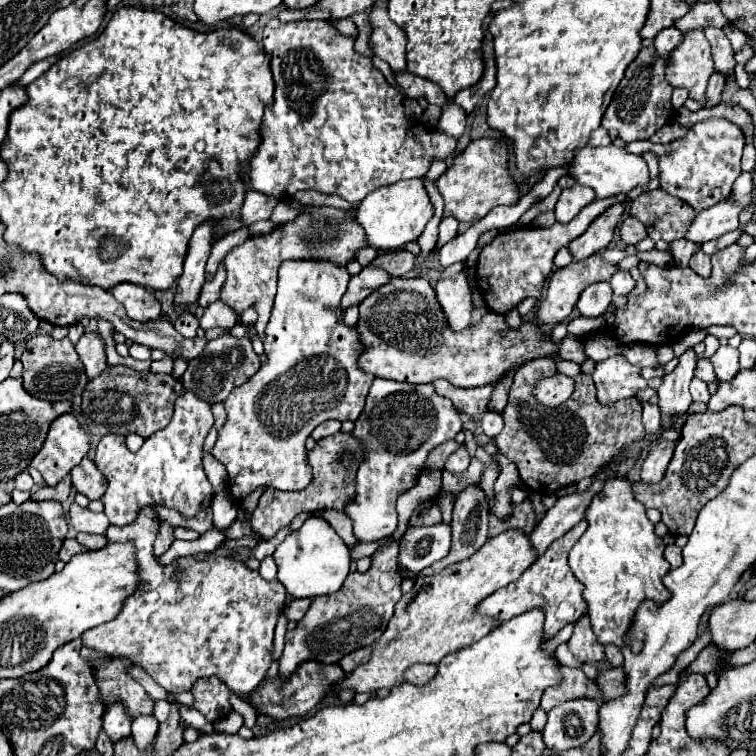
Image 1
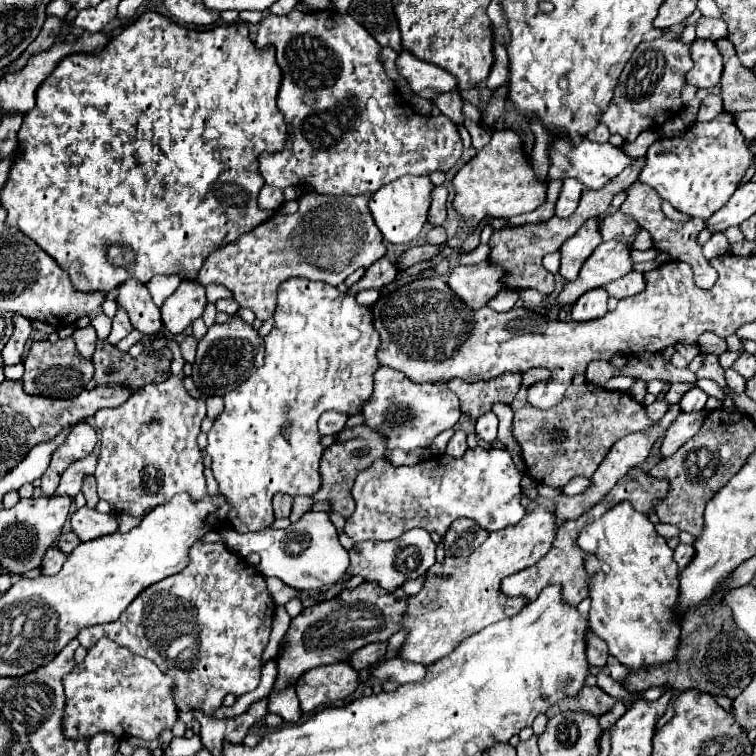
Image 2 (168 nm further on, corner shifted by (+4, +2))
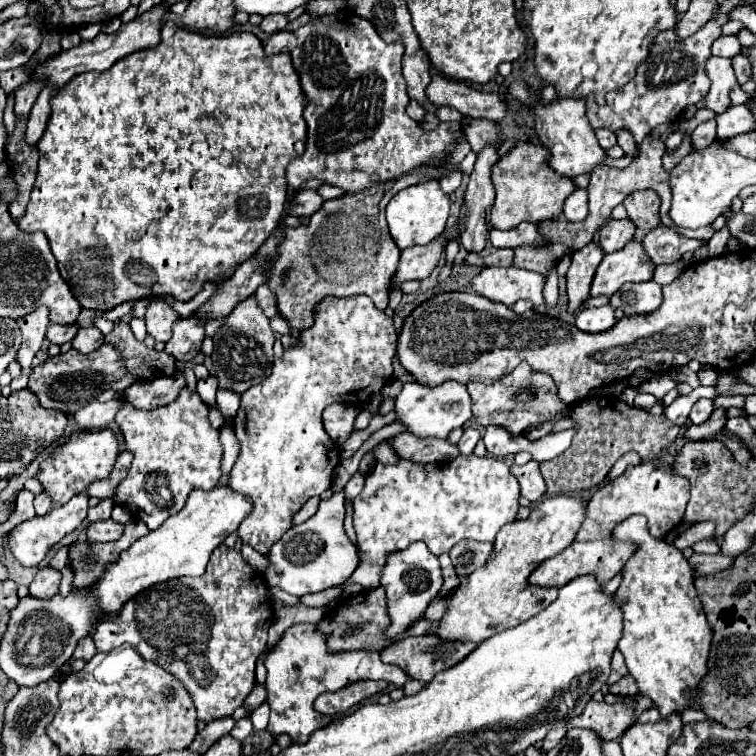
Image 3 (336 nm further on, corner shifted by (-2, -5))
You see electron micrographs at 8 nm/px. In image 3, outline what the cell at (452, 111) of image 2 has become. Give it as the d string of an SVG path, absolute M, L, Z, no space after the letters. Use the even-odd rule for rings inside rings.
M463 117L461 119L463 123L463 131L465 131L465 137L467 141L471 143L471 149L475 153L479 153L489 141L499 147L501 139L499 139L499 129L495 123L491 121L485 121L485 119L471 119L471 117Z

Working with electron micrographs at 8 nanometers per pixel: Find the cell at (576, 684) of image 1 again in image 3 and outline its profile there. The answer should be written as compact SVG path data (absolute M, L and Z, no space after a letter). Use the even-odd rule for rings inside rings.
M589 701L585 711L573 719L569 719L565 725L571 727L585 727L601 735L603 739L619 739L627 727L631 727L635 721L635 713L625 703L609 705L605 701Z

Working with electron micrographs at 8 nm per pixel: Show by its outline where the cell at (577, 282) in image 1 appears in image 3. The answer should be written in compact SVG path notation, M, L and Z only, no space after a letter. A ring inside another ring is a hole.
M629 241L621 251L607 253L597 267L591 285L591 297L613 295L623 283L649 281L655 265L645 255L639 241Z

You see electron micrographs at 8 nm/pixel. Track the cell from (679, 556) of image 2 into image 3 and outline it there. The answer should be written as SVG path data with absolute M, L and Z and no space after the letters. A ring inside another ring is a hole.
M693 553L689 557L689 565L695 569L697 575L709 575L709 573L717 573L723 571L727 567L733 565L733 557L721 557L721 553L715 555L703 555L703 553Z

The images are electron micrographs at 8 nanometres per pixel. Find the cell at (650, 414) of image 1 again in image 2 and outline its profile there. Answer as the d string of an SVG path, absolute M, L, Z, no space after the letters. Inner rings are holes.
M655 400L651 406L647 406L647 416L651 420L661 420L669 408L671 408L671 404L667 400Z

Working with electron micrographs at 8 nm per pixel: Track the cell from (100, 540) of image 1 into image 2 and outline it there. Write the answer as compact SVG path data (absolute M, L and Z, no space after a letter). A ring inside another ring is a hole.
M67 532L67 534L61 534L57 538L57 548L65 554L71 554L71 550L75 550L75 546L79 546L79 538L75 538L73 532Z

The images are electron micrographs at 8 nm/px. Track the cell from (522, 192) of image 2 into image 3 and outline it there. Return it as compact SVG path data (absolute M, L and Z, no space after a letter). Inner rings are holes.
M517 141L493 165L493 185L497 191L497 199L491 207L489 223L497 229L513 229L523 221L541 223L545 219L557 219L563 211L563 201L575 191L571 179L559 177L549 169L547 149L529 141Z

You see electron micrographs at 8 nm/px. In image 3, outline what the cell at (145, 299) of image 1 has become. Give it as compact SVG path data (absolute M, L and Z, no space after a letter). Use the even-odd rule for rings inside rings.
M153 301L145 313L147 333L155 337L155 341L169 341L171 325L175 319L177 319L177 313L165 301Z

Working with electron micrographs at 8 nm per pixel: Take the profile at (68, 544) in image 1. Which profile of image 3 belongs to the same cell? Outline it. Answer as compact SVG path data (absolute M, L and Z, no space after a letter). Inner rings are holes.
M41 567L35 575L35 579L29 585L29 593L33 597L53 597L59 591L59 583L61 583L61 573L53 567Z

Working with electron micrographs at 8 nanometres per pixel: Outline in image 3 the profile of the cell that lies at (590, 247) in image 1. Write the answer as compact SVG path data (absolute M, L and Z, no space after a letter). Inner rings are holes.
M595 241L585 245L583 249L577 249L571 255L571 267L567 271L567 295L569 295L571 313L575 313L575 309L585 299L589 299L589 287L603 255L605 255L603 249Z

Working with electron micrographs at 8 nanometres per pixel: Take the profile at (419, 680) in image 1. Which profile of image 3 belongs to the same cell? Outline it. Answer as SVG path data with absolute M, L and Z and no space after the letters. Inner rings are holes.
M297 623L289 627L277 647L265 659L267 667L267 703L271 705L271 719L267 731L271 735L287 733L295 743L305 743L309 735L331 723L331 717L319 715L313 709L313 701L317 695L325 691L337 691L359 679L383 679L393 687L403 687L409 677L401 673L395 665L385 665L379 659L377 651L345 651L345 653L329 653L325 645L325 637L315 631L309 623Z

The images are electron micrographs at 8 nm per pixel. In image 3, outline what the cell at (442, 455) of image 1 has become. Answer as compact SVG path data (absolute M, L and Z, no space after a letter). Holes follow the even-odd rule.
M383 441L383 443L379 443L379 445L373 449L373 453L375 453L377 461L379 461L379 463L383 463L383 465L391 465L391 463L397 463L397 461L399 461L399 455L397 455L397 453L393 453L393 451L391 451L391 447L389 447L389 445L385 445L385 441Z

